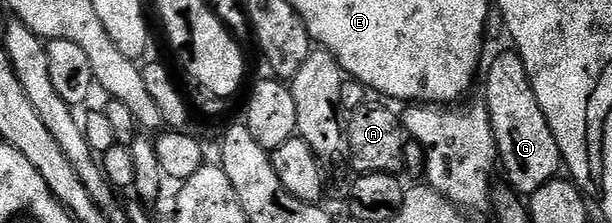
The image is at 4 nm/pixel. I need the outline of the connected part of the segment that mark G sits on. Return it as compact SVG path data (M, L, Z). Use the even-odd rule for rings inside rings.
M500 53L493 59L492 66L488 69L488 78L484 81L482 100L488 107L498 161L502 173L508 176L505 177L507 184L521 195L536 193L538 187L559 174L556 172L562 169L562 158L554 139L554 131L550 131L550 123L546 123L546 115L542 115L538 95L534 95L526 63L519 53Z

